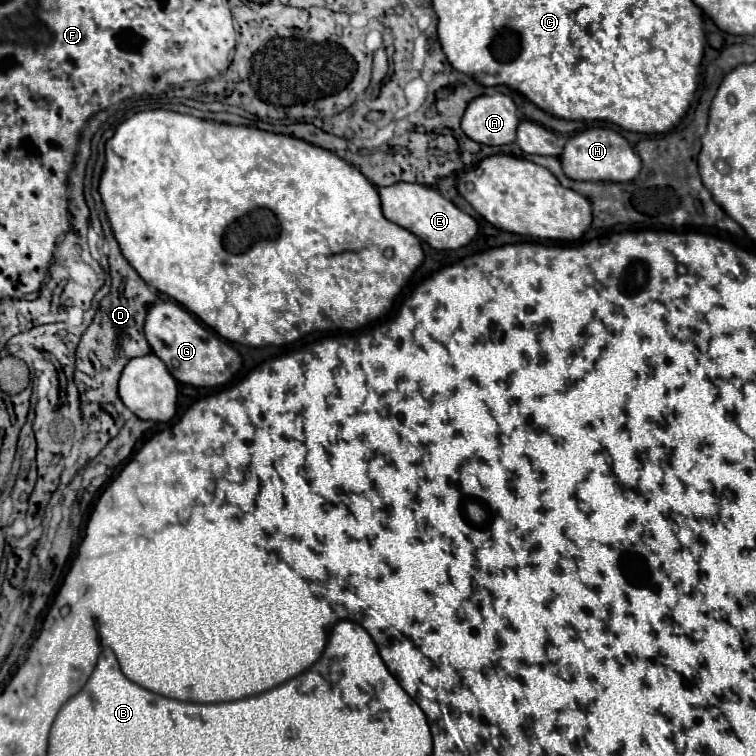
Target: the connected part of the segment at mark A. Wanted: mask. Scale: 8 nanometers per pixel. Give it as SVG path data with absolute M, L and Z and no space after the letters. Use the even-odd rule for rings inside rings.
M492 94L478 96L468 104L462 116L462 130L480 144L500 146L516 138L518 122L518 108L512 98L506 94Z

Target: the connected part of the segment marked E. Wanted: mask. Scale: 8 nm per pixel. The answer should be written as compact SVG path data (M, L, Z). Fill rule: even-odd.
M396 182L392 186L378 188L382 212L384 216L402 226L408 228L412 234L416 234L420 240L428 242L436 250L456 250L466 246L478 232L478 224L472 216L456 208L450 200L446 200L436 188L424 186L424 184L408 184L408 182Z

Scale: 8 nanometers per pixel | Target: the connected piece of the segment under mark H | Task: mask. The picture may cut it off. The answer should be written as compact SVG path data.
M590 128L568 138L560 156L564 174L572 180L592 182L630 182L640 172L640 158L628 144L628 140L612 128Z

